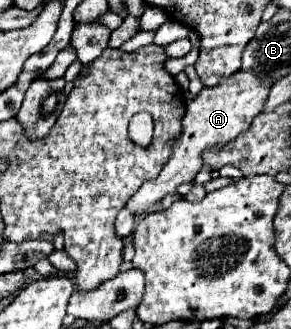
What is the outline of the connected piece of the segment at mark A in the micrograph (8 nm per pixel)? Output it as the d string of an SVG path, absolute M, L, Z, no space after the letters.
M238 71L226 79L220 79L214 87L204 87L192 101L188 101L186 115L182 119L184 131L172 145L172 157L160 171L160 175L152 181L146 181L136 195L128 201L128 209L132 213L144 213L152 205L156 205L164 195L176 193L176 187L182 183L192 183L202 167L202 151L212 145L224 145L232 141L236 135L244 133L252 119L262 111L262 103L266 103L266 95L270 95L272 83L266 75L254 75L254 71Z

